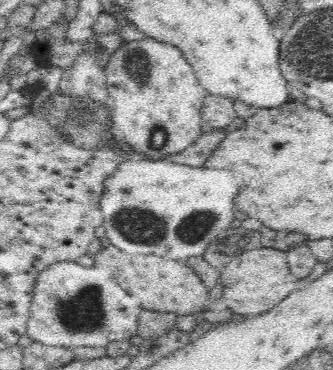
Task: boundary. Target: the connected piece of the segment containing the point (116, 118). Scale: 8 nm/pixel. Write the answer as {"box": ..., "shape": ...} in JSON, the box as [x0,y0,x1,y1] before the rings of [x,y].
{"box":[105,37,207,160],"shape":[[[146,37],[139,41],[124,42],[105,66],[106,84],[109,90],[109,107],[112,110],[112,126],[116,134],[150,160],[162,160],[188,148],[201,134],[201,110],[207,90],[198,82],[196,72],[176,45]]]}

